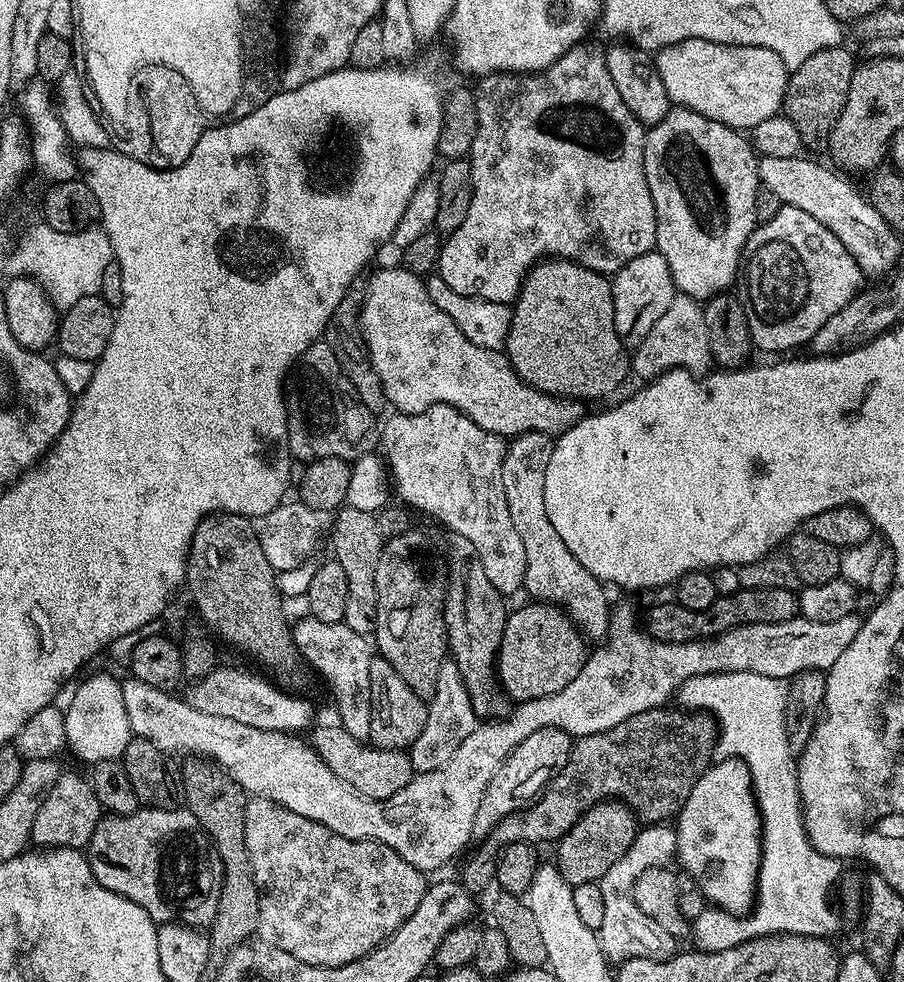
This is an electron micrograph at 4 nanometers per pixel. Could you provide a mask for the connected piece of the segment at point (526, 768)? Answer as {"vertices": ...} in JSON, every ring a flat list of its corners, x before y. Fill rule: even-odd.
{"vertices":[[543,728,534,730,512,753,504,759,490,778,490,786,486,786,486,794,482,798,482,806,478,806,478,814,474,818,473,837,483,838,510,814,528,807,547,789,552,779,566,766,572,753,574,737,566,730]]}

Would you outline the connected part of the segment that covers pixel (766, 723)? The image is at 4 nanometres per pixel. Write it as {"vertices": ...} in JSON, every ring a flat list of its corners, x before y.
{"vertices":[[711,672,710,674,702,674,690,678,683,684,678,693,679,707,684,710,695,710,705,714,710,714,712,719,718,725,718,735,716,738,715,755,726,760,741,760,746,762,746,766,752,775,752,789,756,791,756,805,760,808,760,819,762,827,760,829,760,882,756,886,756,898,754,901,754,910,742,915,736,916,733,912,723,912,721,908,715,906,705,906,702,914,698,914,698,918,691,921,690,936,696,939,695,947,702,952,711,952,713,950,730,950,736,944,744,944,748,940,756,940,759,936,819,936,821,938,832,938,832,935,839,930,842,925,842,916,828,899,833,899,834,889,839,885,842,879,841,861,834,856,822,854,810,842,810,838,804,829,804,810,800,806,800,791,798,790,798,778,796,777,797,757,790,750,790,742,788,741,788,731,786,730,786,698,788,697,788,685,783,680,775,680,774,678,766,678,766,674,754,674,753,672]]}

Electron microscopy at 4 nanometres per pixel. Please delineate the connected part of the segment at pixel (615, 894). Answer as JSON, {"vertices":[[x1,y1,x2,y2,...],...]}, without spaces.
{"vertices":[[668,822,650,824,637,831,636,840,630,846,630,850,626,850,626,854,622,854,622,858,618,858,618,862,614,862,614,866,610,866,610,870,606,870,606,874,598,881,606,905,604,920,598,929,598,935,602,950,609,961,619,962,630,958,669,960,671,956,676,955,678,951,677,937,666,934,666,930,662,930,662,926,658,926,658,922,654,922,654,918,646,918,646,914,642,910,638,910,632,897,630,876,628,880,628,872,639,874,645,872,647,868,660,868,665,866,664,864,670,863,671,860,673,863,675,856,675,827]]}

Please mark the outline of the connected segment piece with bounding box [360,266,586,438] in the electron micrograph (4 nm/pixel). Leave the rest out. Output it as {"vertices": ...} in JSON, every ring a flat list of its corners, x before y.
{"vertices":[[402,266,384,268,381,272,374,273,372,281,366,284,364,304,360,308,360,333,364,335,364,345,367,346,368,356,372,359,372,369,376,371,378,378,382,382,382,390,386,390,386,398,388,399,389,405,397,413,418,414,419,412,426,411,427,408,435,404,449,404,458,409,462,414,466,414,475,424,482,426,482,430,490,430,495,436,505,438,515,438,521,436,523,432,541,432,542,434,555,438,560,433,565,432,567,428,572,428,579,420,584,419,586,415,586,409,583,408,585,405,579,399,551,396,545,392,539,392,537,388,527,384,513,370,512,363,508,361,507,355,503,351,494,348,483,348,474,342,470,342,470,338,466,338,466,334,462,334,462,330,458,330,458,326,454,326,450,314,442,314,442,310,438,310,438,306,434,306,434,298,430,298,427,283,421,277,414,275,413,272,406,270]]}

